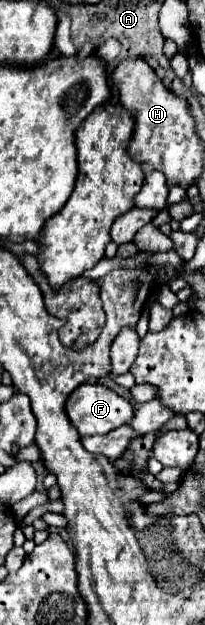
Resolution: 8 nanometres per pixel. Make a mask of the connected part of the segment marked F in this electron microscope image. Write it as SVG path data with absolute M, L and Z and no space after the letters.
M82 383L68 397L66 413L68 413L70 421L74 423L74 427L78 429L78 433L84 437L84 435L104 435L104 433L108 433L108 431L112 431L116 427L122 427L122 425L130 423L130 417L134 417L134 407L126 397L118 395L116 391L112 391L106 385Z

